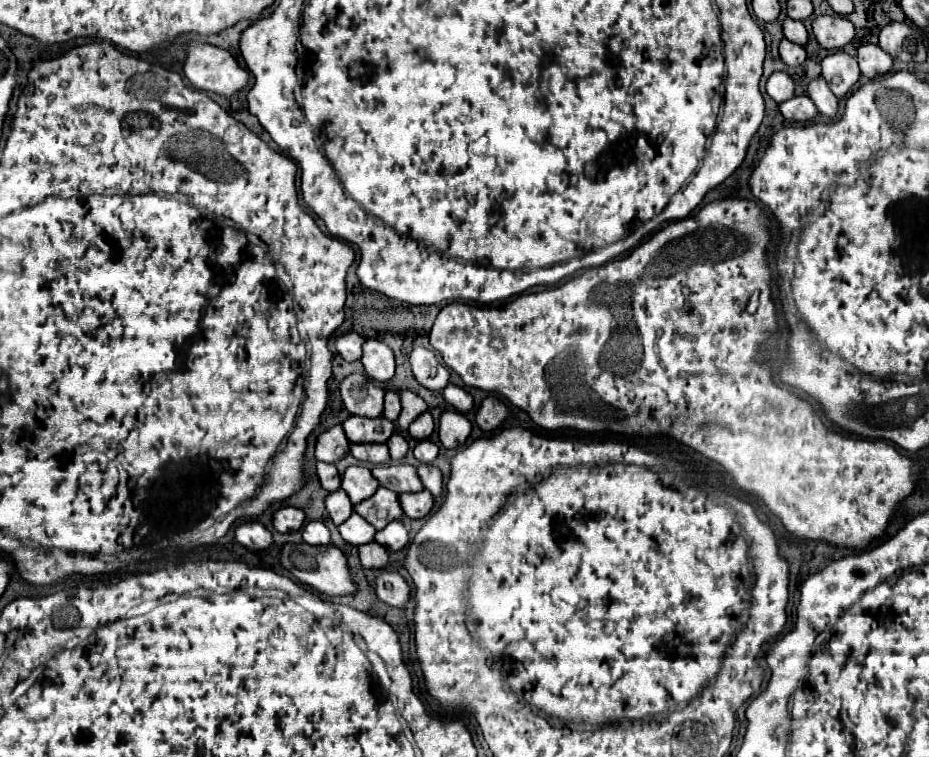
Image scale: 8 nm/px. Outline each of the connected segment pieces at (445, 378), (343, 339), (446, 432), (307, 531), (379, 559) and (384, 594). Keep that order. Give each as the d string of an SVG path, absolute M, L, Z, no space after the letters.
M415 346L411 356L409 356L411 368L413 368L413 376L415 380L429 388L429 390L443 390L449 382L449 370L447 366L435 356L435 352Z
M347 332L347 334L335 338L335 350L343 356L343 360L353 362L353 360L361 358L363 342L365 342L365 338L359 336L357 332Z
M445 410L439 418L439 440L445 448L459 448L471 434L471 422L457 410Z
M311 520L307 522L307 526L303 528L303 540L307 544L319 546L319 544L329 544L329 530L321 520Z
M367 542L365 546L357 546L357 550L359 550L359 562L363 568L381 570L389 560L387 550L377 542Z
M377 572L373 584L375 584L377 598L389 606L403 608L407 604L407 600L411 598L407 582L397 572Z

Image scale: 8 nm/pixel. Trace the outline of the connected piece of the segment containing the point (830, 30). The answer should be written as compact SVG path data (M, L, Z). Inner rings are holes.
M821 14L813 20L813 34L817 42L827 50L839 50L855 36L855 28L849 18L839 14Z

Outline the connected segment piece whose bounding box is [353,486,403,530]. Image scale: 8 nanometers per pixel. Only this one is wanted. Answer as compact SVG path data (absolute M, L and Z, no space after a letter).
M379 486L373 496L359 502L357 506L353 506L353 510L359 516L363 516L375 530L385 528L385 524L399 520L403 516L403 510L397 502L397 494L383 486Z

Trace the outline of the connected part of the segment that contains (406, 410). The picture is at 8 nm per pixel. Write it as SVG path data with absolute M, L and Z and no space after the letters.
M409 390L401 392L401 394L399 394L399 400L401 400L401 414L399 414L399 418L397 418L397 428L399 428L399 430L407 430L409 424L411 424L421 412L427 410L427 404L423 402L421 396L417 396L415 392L409 392Z

